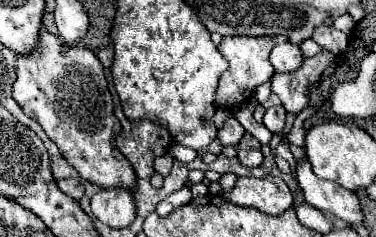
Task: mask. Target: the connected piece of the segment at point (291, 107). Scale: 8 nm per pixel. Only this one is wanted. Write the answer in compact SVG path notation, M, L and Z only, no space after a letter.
M322 51L316 57L304 61L304 65L292 73L274 73L272 91L280 97L284 109L292 115L298 115L304 107L308 107L310 89L320 81L326 65L334 55L330 51Z

